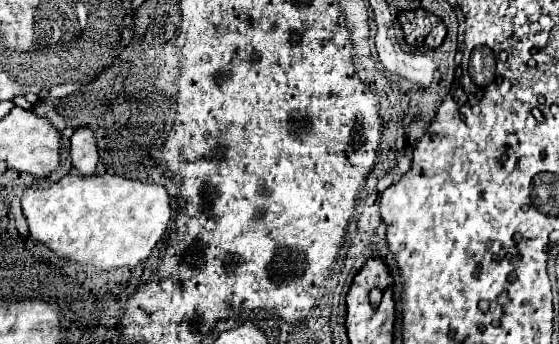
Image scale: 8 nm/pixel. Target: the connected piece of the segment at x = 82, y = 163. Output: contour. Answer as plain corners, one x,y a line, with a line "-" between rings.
85,126
77,128
75,134
71,136
71,160
77,174
83,174
83,176
95,174
99,154
97,154
97,140
91,128
85,128

